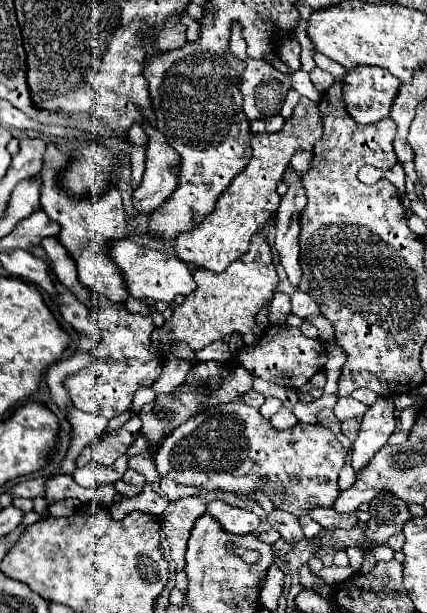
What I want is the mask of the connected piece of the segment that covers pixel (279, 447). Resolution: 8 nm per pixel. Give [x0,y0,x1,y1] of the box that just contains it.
[154,403,346,517]

